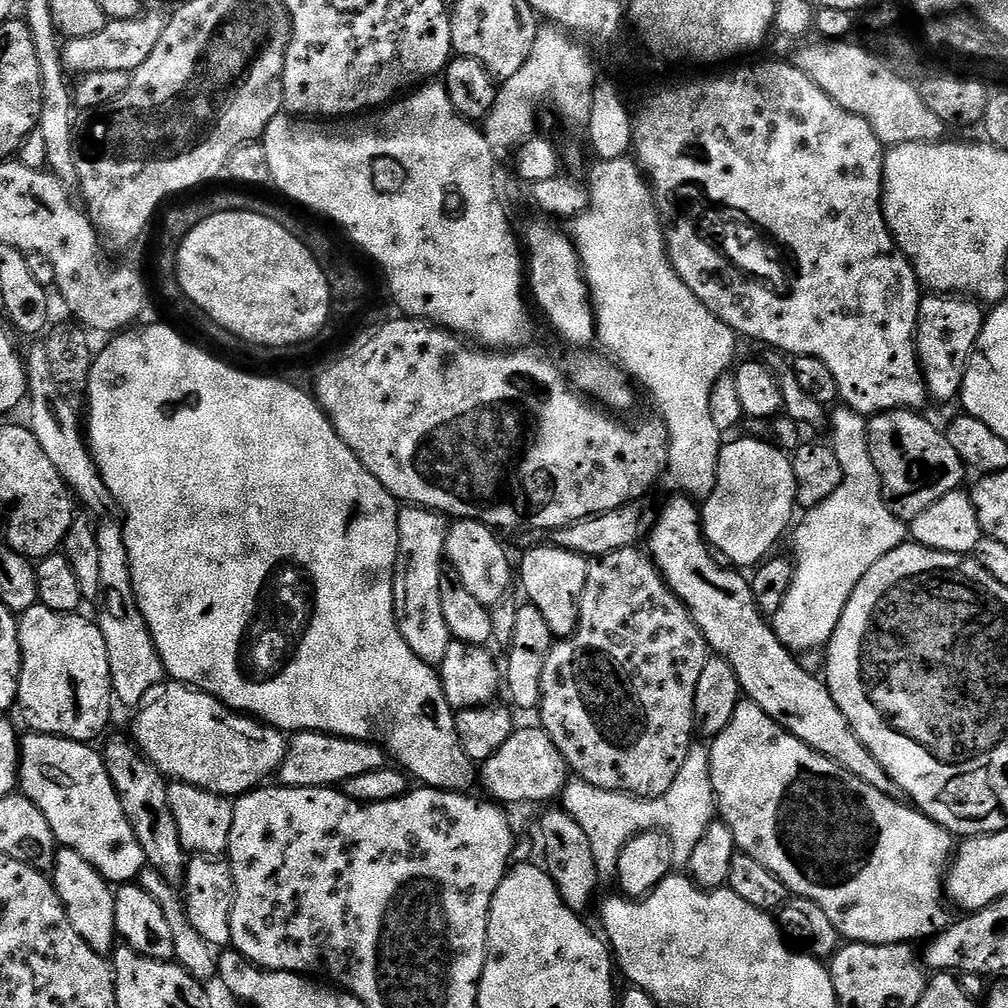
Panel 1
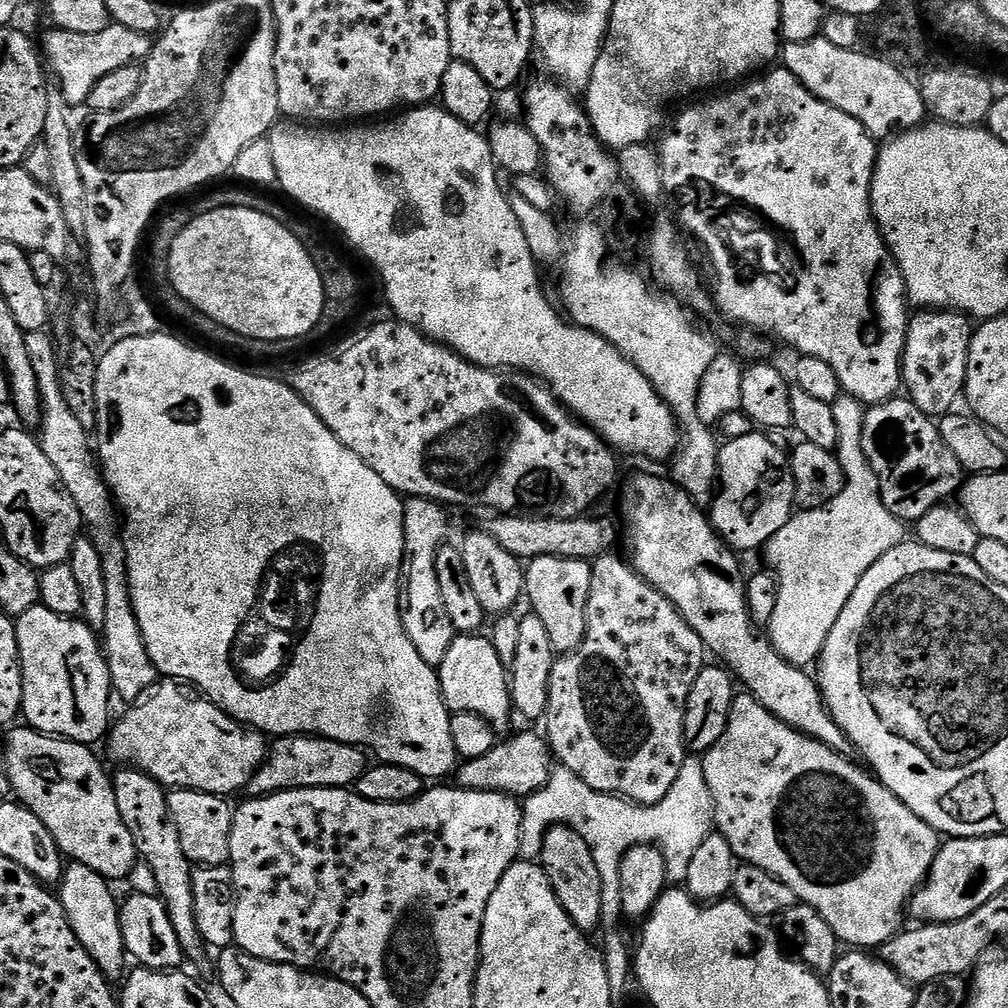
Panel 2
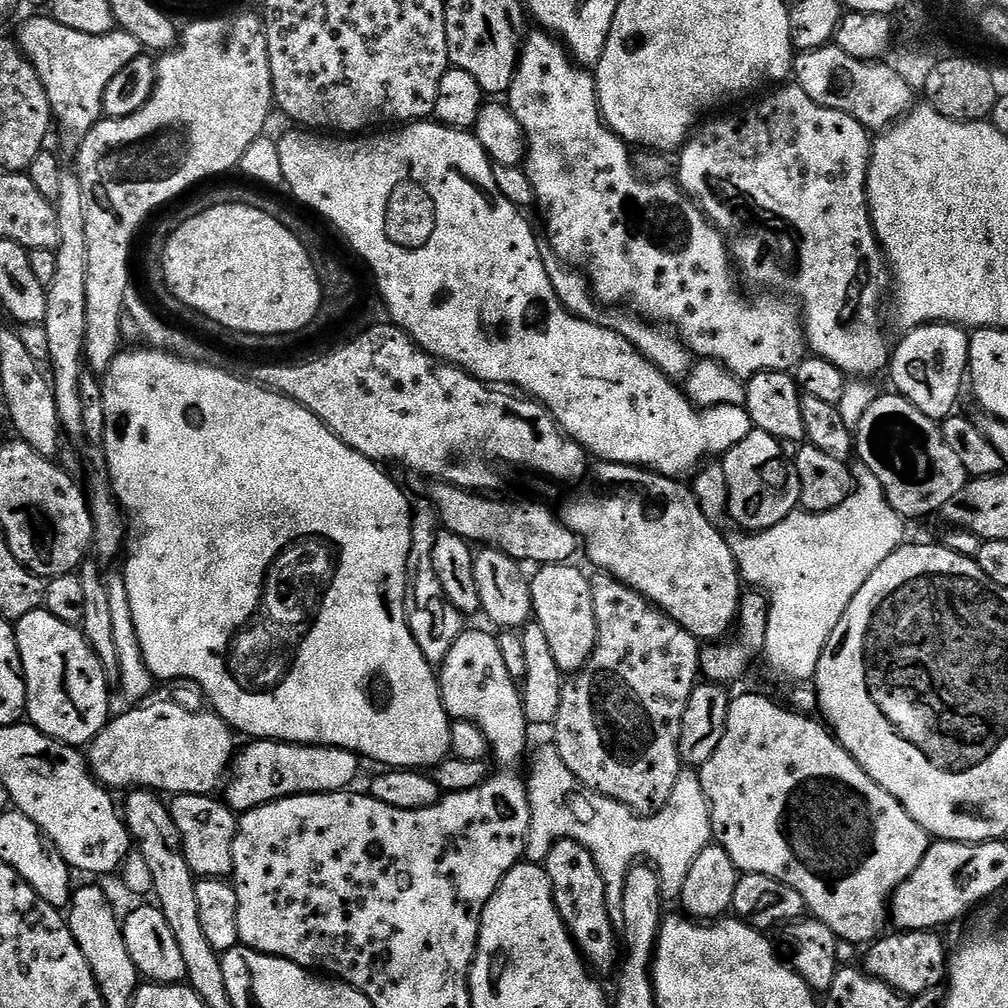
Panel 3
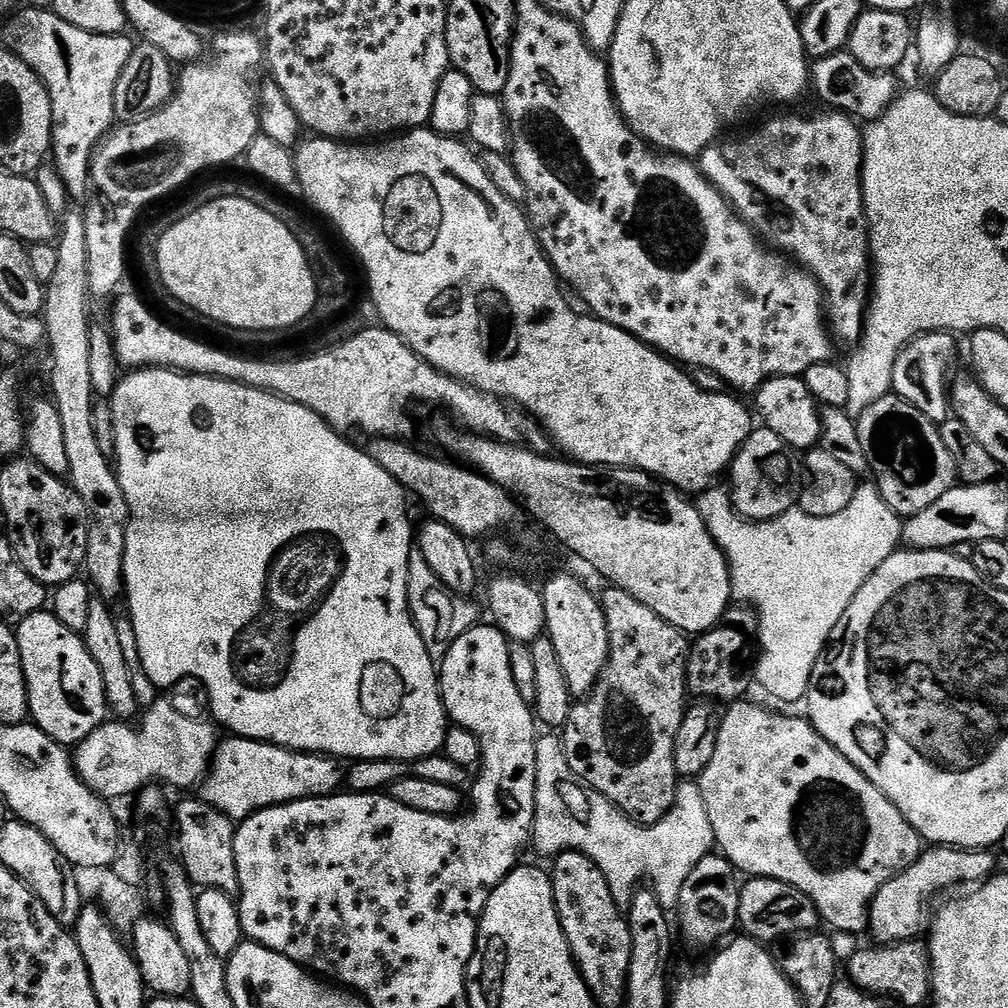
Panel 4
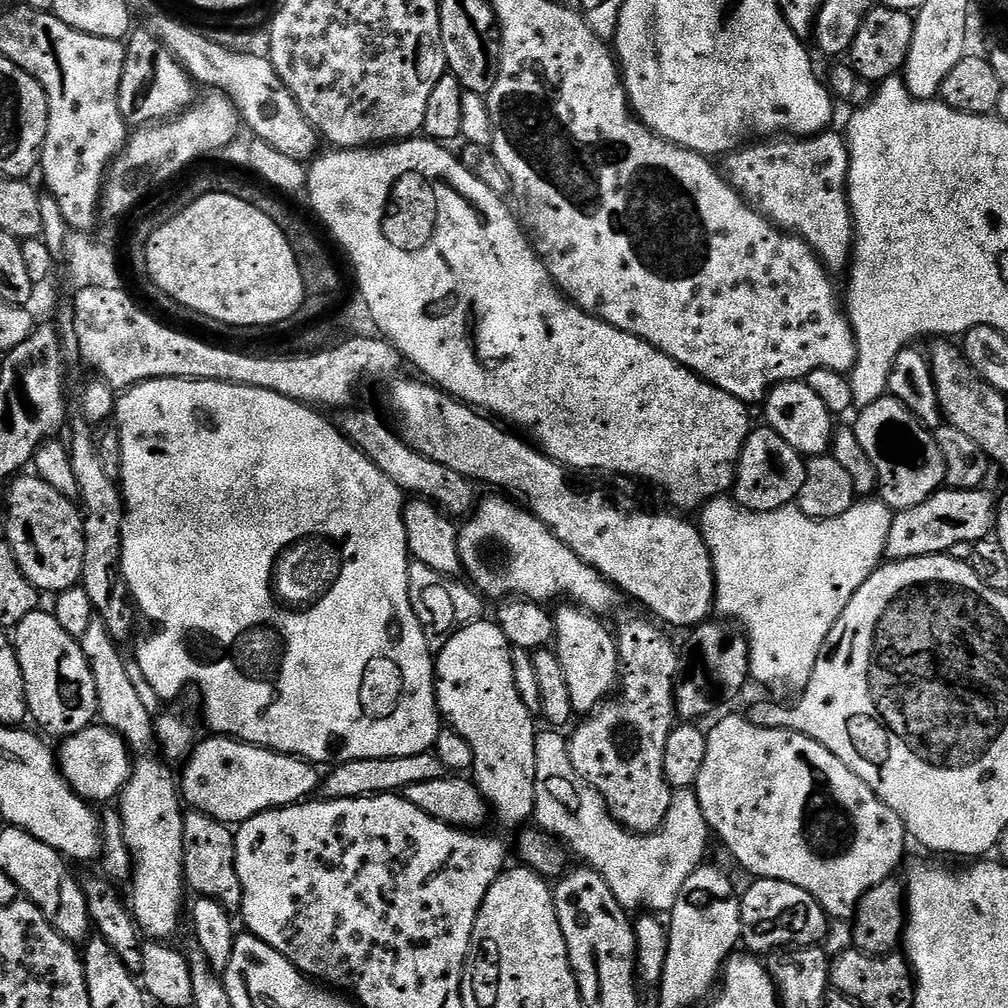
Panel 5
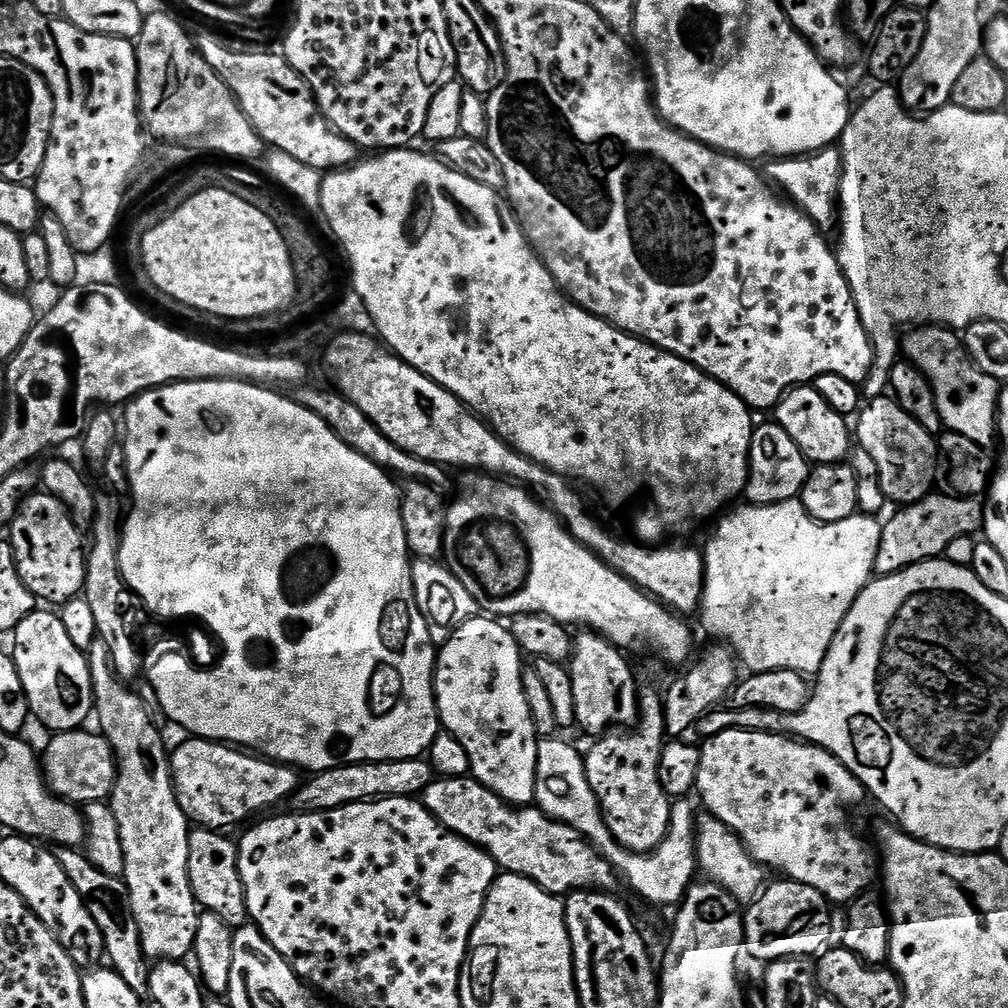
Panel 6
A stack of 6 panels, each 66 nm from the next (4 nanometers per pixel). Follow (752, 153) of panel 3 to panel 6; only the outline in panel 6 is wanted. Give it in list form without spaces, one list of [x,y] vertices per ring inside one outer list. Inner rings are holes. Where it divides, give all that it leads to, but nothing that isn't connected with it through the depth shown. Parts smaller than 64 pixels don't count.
[[[839,147],[824,148],[818,153],[791,158],[776,158],[766,171],[769,181],[791,203],[804,211],[821,230],[835,225],[838,220],[838,201],[840,199],[840,179],[842,178],[842,158]]]

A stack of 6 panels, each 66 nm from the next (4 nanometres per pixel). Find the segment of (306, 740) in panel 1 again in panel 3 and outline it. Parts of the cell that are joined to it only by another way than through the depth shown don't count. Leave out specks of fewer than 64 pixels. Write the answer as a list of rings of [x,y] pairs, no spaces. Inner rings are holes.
[[[252,740],[245,744],[248,745],[235,753],[225,792],[222,792],[228,807],[237,814],[285,800],[287,796],[313,796],[351,789],[362,765],[361,757],[355,752],[325,744],[286,744],[282,740]]]

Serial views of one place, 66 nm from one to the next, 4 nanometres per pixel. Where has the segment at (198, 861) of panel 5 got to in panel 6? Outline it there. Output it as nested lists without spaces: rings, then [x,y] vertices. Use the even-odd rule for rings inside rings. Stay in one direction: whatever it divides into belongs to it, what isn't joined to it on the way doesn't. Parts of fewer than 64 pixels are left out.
[[[197,827],[189,831],[190,838],[190,890],[194,894],[197,905],[204,912],[213,912],[226,922],[233,930],[249,923],[246,906],[246,890],[242,886],[240,873],[240,850],[235,839],[220,830]]]

